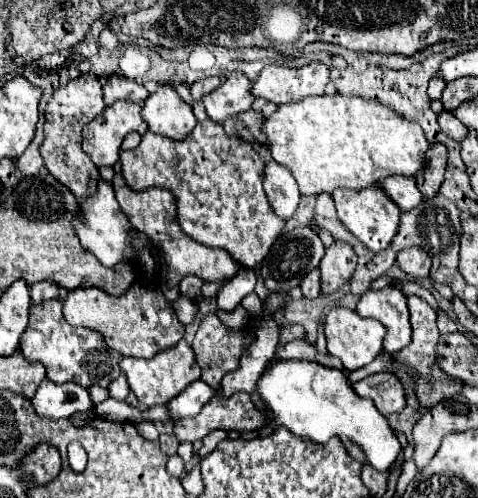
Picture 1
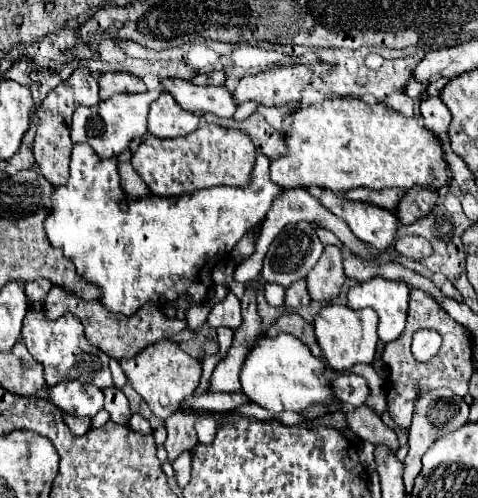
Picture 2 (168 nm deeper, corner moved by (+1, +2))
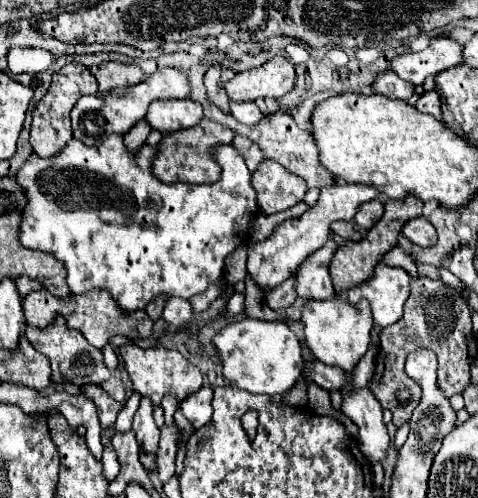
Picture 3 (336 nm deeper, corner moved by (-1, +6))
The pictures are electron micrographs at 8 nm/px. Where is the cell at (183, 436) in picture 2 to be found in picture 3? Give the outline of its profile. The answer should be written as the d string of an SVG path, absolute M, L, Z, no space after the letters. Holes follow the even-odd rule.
M176 424L170 426L162 426L162 436L160 436L160 450L156 452L158 456L158 472L160 472L160 480L168 482L170 476L174 476L174 460L176 460L176 452L178 452L178 436L180 436L180 428Z

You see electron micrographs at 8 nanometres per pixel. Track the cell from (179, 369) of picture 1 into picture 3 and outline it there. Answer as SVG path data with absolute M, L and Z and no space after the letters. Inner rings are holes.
M122 346L120 356L124 360L126 372L132 380L132 386L138 394L152 400L154 406L160 406L164 410L166 424L174 422L174 412L180 408L180 404L194 392L202 388L202 374L200 370L188 362L180 352L168 350L164 346L154 348L140 348L140 346Z

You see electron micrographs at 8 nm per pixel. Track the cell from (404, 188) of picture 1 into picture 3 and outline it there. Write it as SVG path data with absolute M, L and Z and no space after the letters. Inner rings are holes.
M336 184L322 188L320 200L306 214L302 214L300 218L284 220L268 240L260 244L248 244L250 278L258 286L278 286L284 280L292 278L300 268L300 264L328 242L330 224L334 220L352 220L358 206L374 198L380 198L380 192L376 192L376 188L370 188L368 184Z

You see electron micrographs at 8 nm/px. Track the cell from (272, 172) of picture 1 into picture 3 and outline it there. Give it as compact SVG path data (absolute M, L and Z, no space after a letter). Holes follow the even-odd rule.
M108 136L108 140L104 140L102 144L98 146L82 146L82 148L76 148L72 150L72 156L70 156L70 144L64 148L64 152L60 152L60 156L56 156L56 160L44 160L44 158L38 158L36 154L30 156L26 160L26 164L20 168L20 172L16 174L16 180L20 180L20 186L24 188L24 192L28 192L28 208L24 208L24 220L22 220L22 228L20 228L20 242L26 246L26 248L34 248L34 250L42 250L42 252L50 252L54 254L60 262L66 264L66 270L68 270L68 288L72 290L72 294L84 294L84 292L92 292L92 290L106 290L114 302L126 310L126 312L132 312L132 310L140 310L140 308L146 308L146 304L150 300L154 300L158 294L166 294L166 296L178 296L178 298L192 298L196 294L202 294L206 292L206 288L210 284L216 284L222 276L224 276L224 258L240 244L244 244L244 238L246 238L246 224L250 224L250 220L256 216L258 212L258 202L256 202L256 190L252 186L252 172L248 170L246 166L246 160L244 156L234 148L234 146L220 146L216 148L216 160L220 160L220 168L222 168L222 178L214 184L182 184L182 182L176 182L176 184L164 184L160 180L156 180L150 172L150 162L152 162L152 156L156 154L156 146L142 146L140 152L136 156L130 156L122 144L122 136ZM70 166L72 166L72 178L76 182L82 182L84 178L88 180L102 180L106 182L104 186L98 188L98 192L86 192L84 196L80 196L78 202L82 202L82 206L70 206Z

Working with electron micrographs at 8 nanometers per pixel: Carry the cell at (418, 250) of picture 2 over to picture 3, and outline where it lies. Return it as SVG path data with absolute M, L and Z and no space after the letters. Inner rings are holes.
M424 216L422 218L416 218L416 220L410 220L408 224L404 224L402 234L412 244L422 246L422 248L428 248L428 246L434 246L436 244L436 230L432 228L432 224L428 224L428 220Z

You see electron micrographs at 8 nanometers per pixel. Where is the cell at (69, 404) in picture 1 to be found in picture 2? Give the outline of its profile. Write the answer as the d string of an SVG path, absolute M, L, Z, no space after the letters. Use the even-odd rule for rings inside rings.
M64 380L48 390L50 402L74 416L94 416L104 408L104 392L94 384L82 384L78 380Z

